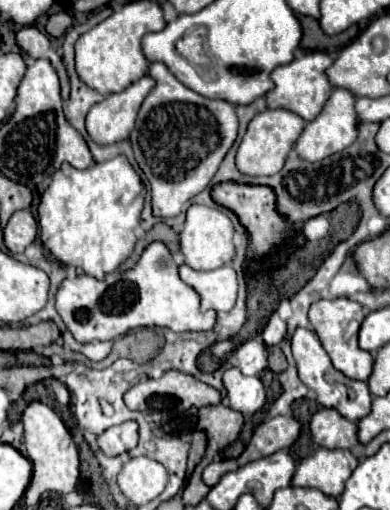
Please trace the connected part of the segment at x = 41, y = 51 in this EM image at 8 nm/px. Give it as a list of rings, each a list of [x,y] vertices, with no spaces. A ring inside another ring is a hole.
[[[22,27],[16,33],[16,45],[26,51],[32,59],[48,59],[52,63],[52,67],[56,69],[58,77],[60,77],[60,89],[62,89],[62,99],[68,99],[70,93],[70,83],[68,83],[68,75],[66,75],[66,67],[62,63],[62,59],[56,55],[50,37],[46,33],[40,33],[36,27]]]

